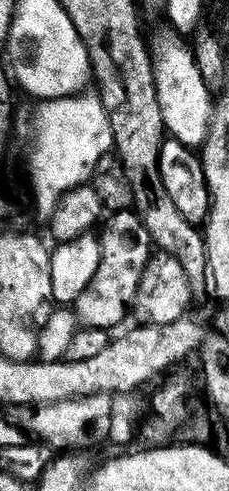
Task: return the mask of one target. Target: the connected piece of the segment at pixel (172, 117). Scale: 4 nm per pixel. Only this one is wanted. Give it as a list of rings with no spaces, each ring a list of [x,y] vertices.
[[[169,32],[160,34],[158,46],[152,49],[156,99],[160,99],[162,123],[165,132],[173,140],[187,147],[198,147],[205,140],[209,129],[212,92],[201,78],[191,46],[187,42],[185,45],[182,42],[185,40],[177,32]]]

